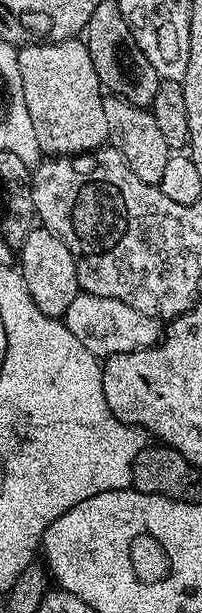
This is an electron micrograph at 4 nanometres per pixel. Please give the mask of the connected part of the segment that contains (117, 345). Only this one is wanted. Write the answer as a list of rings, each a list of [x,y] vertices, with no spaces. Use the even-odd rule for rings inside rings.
[[[83,292],[69,304],[62,322],[68,327],[68,331],[99,359],[150,349],[161,341],[166,326],[161,318],[148,316],[146,312],[130,307],[122,300],[92,296]]]

